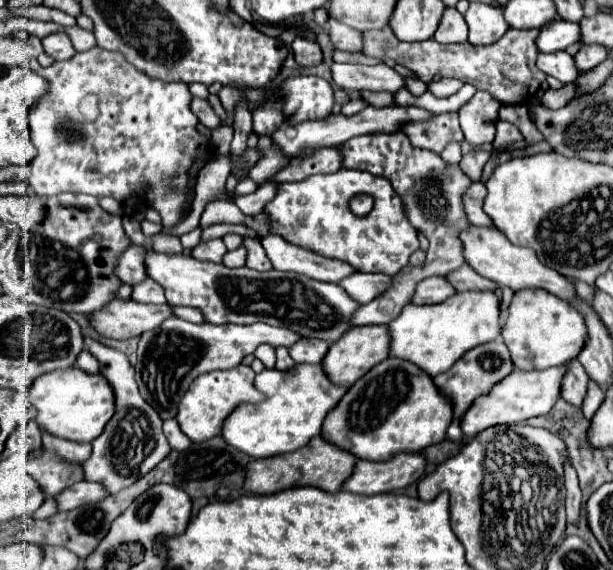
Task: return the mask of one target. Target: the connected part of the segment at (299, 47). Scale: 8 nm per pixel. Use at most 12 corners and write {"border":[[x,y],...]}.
{"border":[[296,36],[292,54],[296,64],[314,66],[322,62],[318,42]]}

